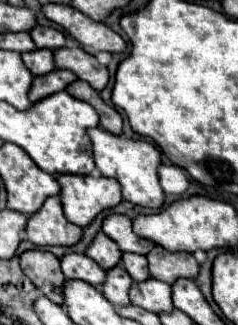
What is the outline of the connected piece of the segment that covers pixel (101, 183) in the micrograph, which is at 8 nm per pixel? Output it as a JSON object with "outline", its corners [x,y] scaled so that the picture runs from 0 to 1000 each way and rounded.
{"outline":[[[252,532],[252,618],[286,680],[311,692],[370,692],[420,649],[462,643],[513,618],[496,557],[429,538],[303,538]]]}

